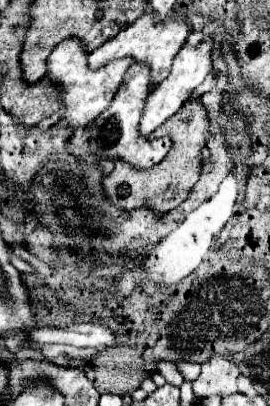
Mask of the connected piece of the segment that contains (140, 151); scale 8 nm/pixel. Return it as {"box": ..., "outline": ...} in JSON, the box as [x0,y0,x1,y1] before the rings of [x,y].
{"box":[92,63,170,169],"outline":[[[132,63],[122,87],[118,89],[118,95],[114,97],[112,105],[98,117],[96,121],[96,131],[92,131],[92,153],[96,153],[102,159],[114,157],[114,159],[124,159],[136,167],[148,169],[154,163],[160,163],[160,159],[166,157],[170,149],[170,137],[160,137],[160,139],[148,139],[140,133],[140,119],[142,111],[146,107],[146,99],[152,89],[150,81],[150,67],[146,63]]]}

